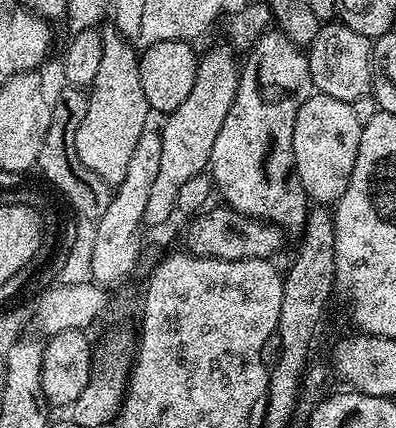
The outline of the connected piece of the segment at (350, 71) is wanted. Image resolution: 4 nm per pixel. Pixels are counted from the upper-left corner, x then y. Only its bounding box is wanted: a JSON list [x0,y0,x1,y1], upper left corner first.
[308,22,372,104]

